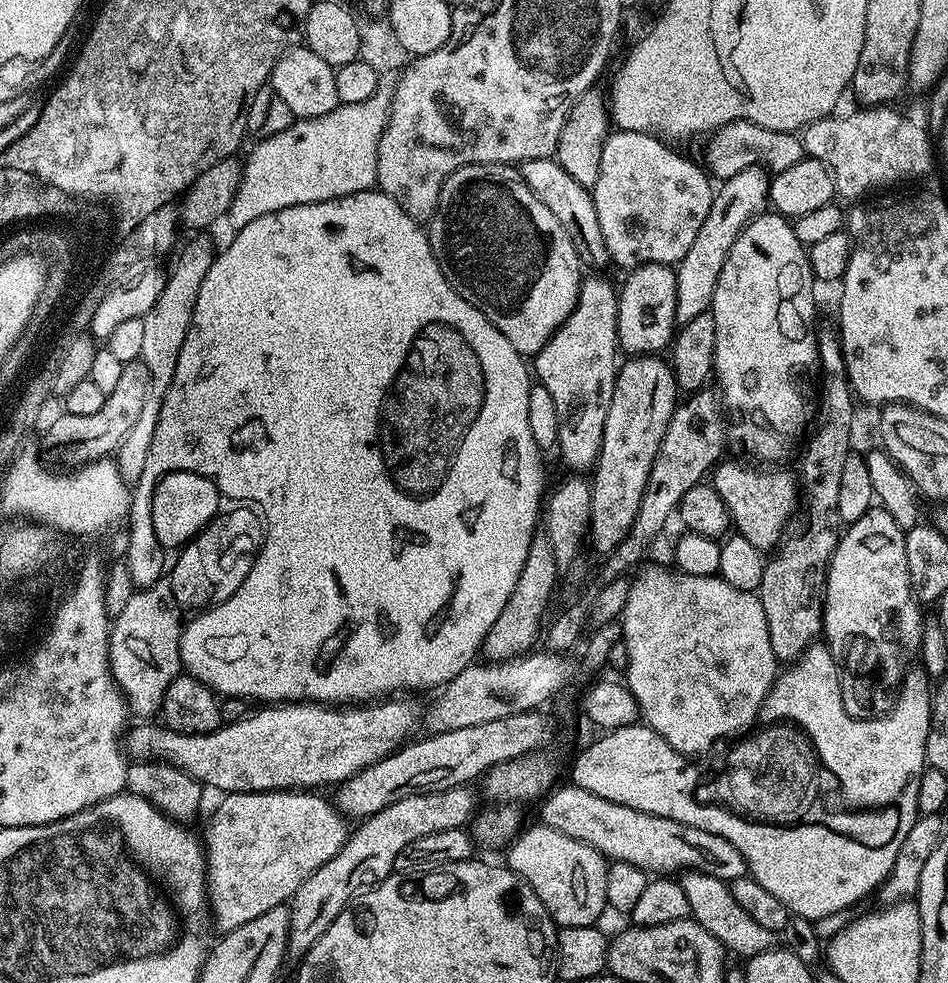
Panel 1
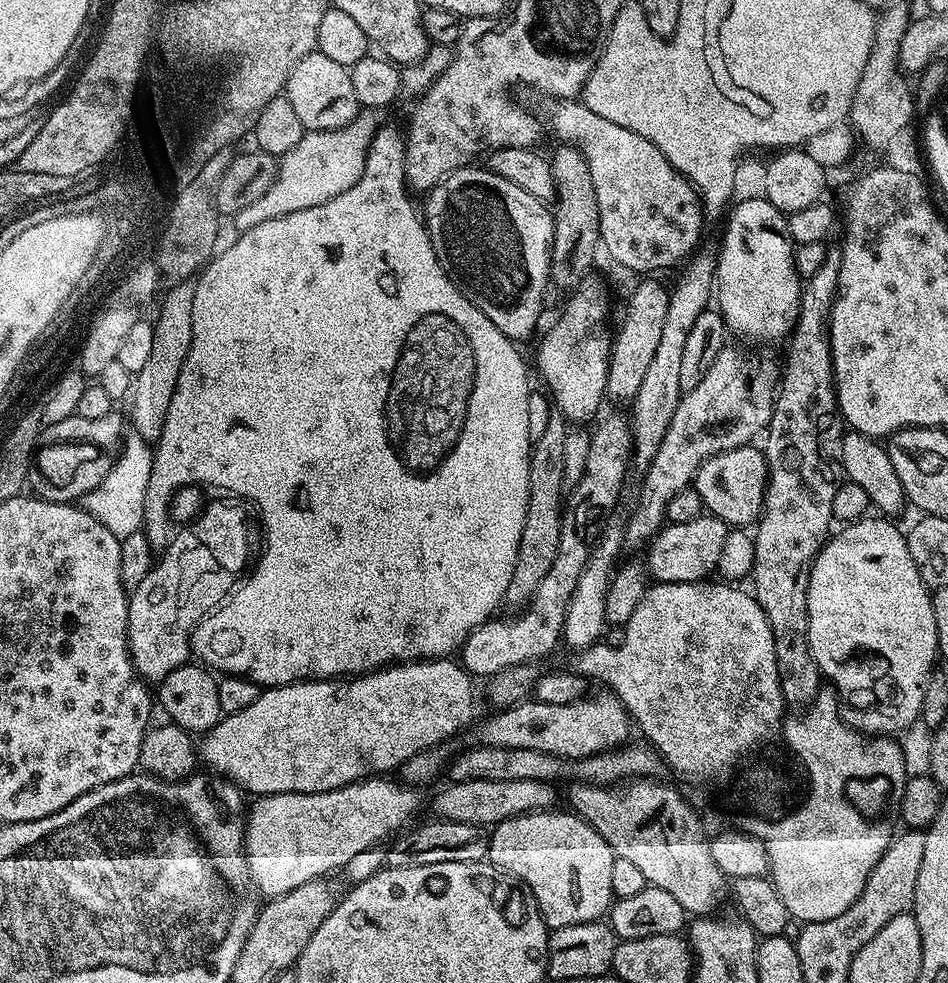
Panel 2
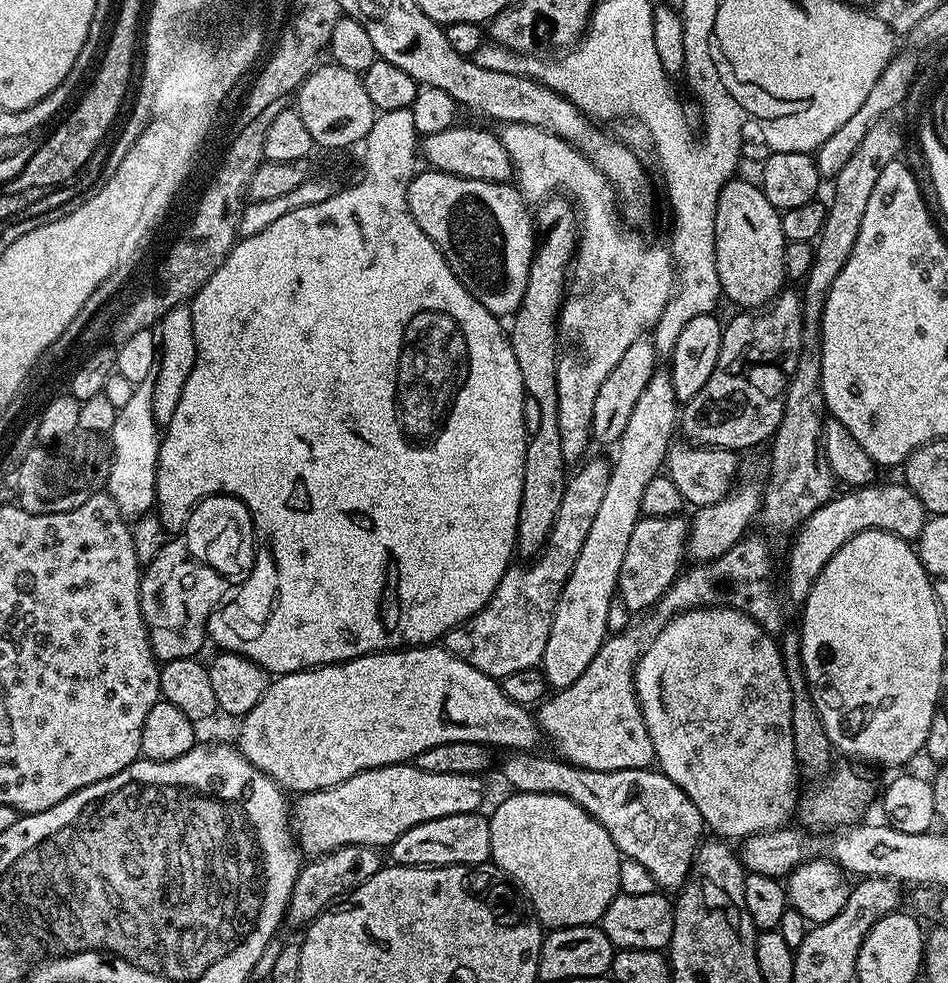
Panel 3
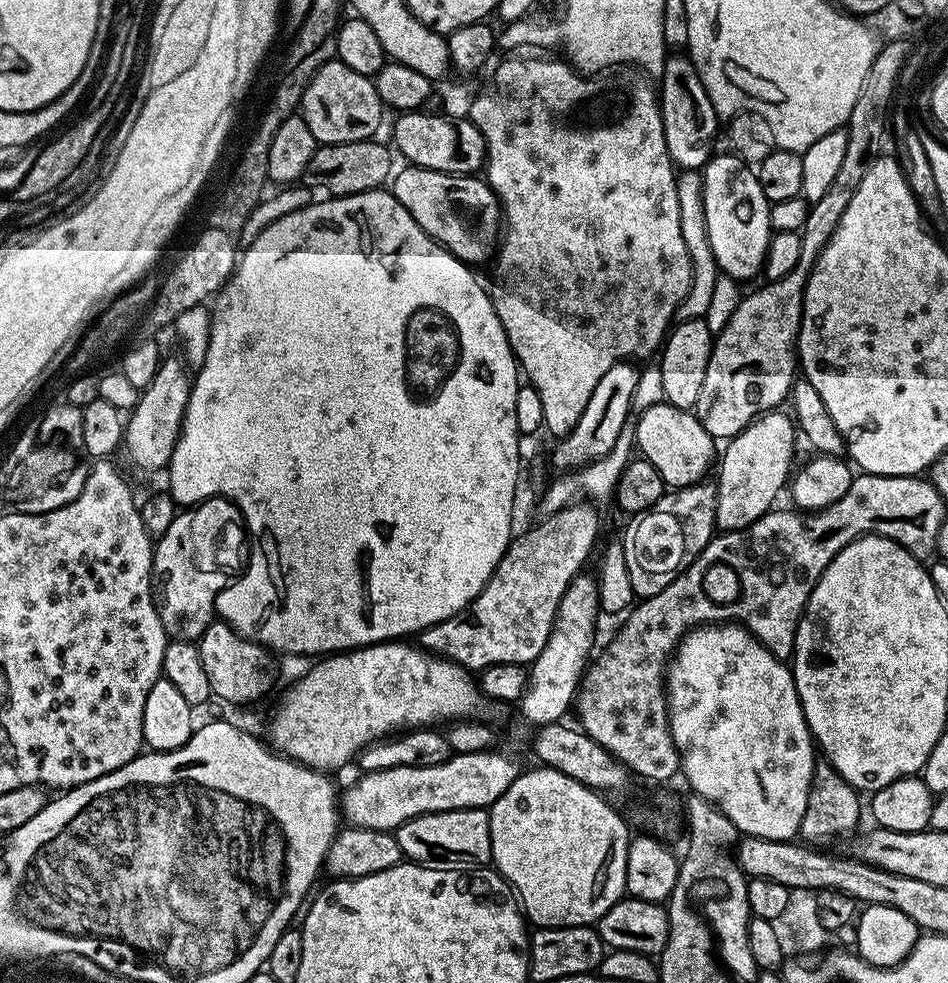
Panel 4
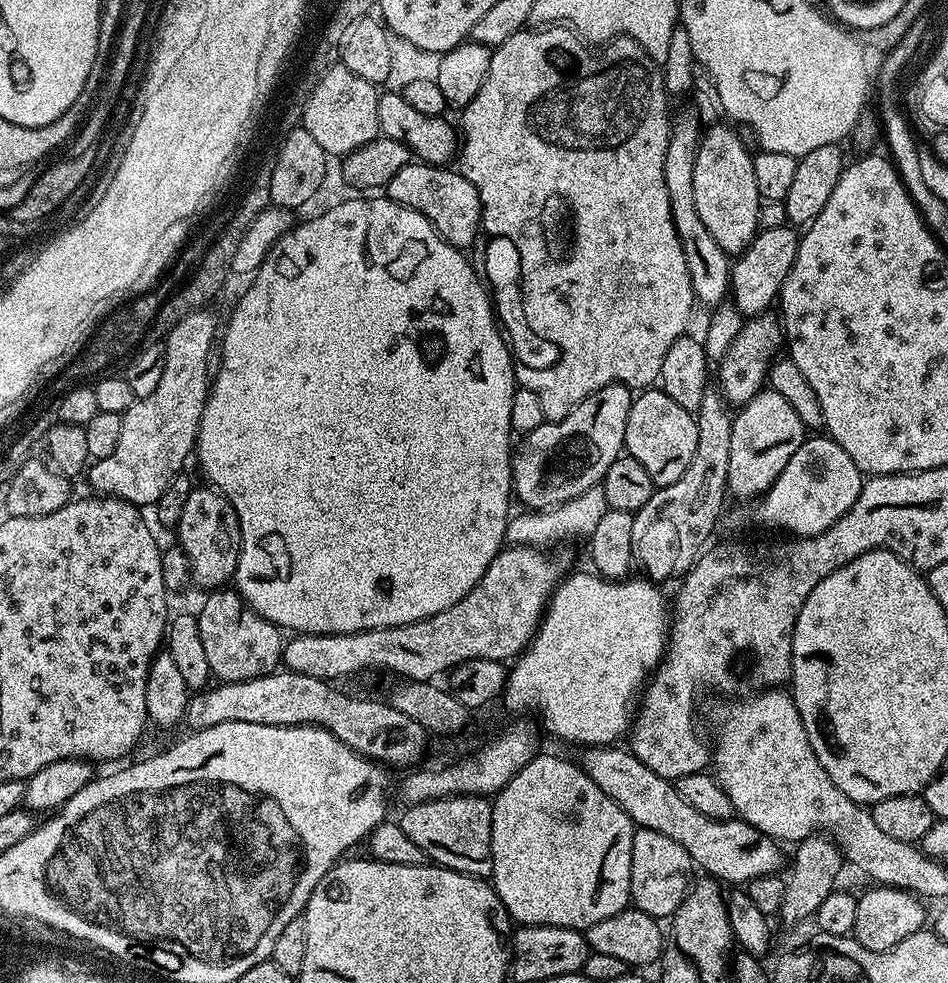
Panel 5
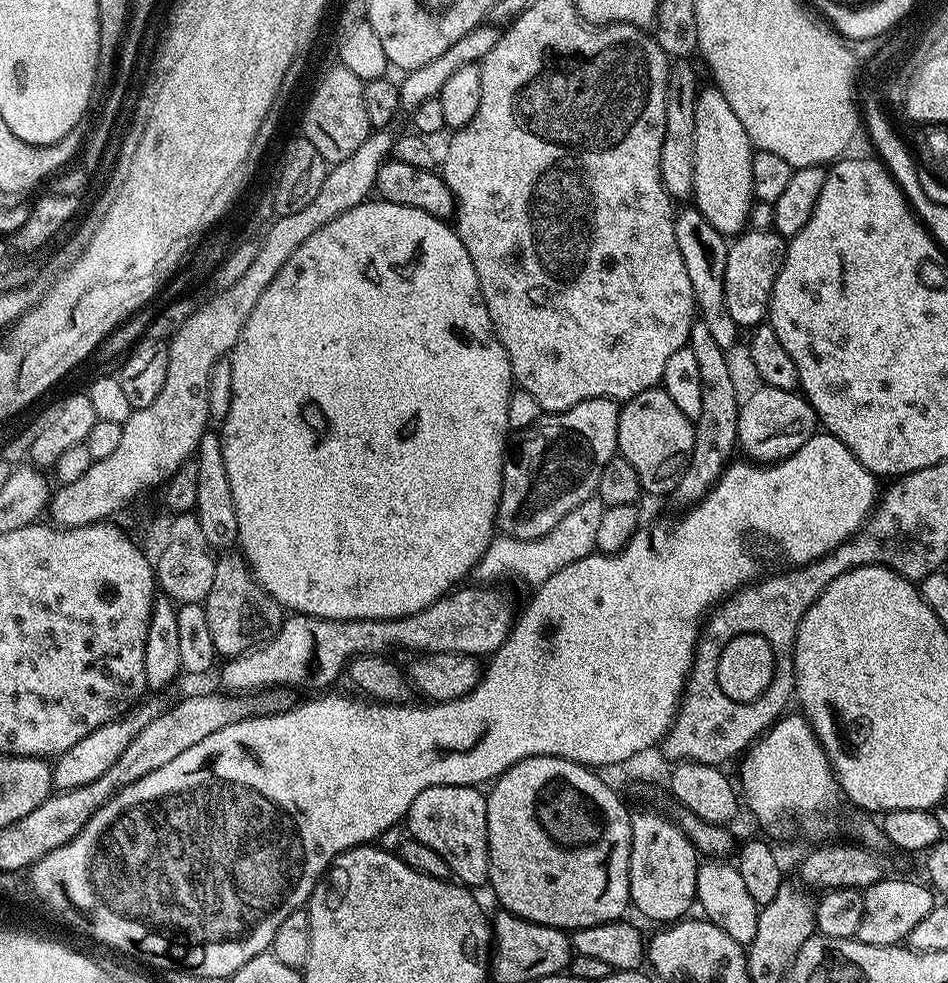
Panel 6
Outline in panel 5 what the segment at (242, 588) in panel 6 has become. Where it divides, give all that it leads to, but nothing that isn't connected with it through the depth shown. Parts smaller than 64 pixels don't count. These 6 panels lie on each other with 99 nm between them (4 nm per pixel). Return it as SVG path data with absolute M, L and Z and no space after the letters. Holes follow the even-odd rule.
M221 586L209 591L208 596L201 606L200 612L195 613L198 622L198 630L202 634L202 647L206 658L210 662L210 670L213 677L221 684L230 682L246 682L250 678L265 676L277 671L281 667L284 658L285 633L277 624L272 624L266 618L262 618L254 609L245 602L240 593L228 586Z

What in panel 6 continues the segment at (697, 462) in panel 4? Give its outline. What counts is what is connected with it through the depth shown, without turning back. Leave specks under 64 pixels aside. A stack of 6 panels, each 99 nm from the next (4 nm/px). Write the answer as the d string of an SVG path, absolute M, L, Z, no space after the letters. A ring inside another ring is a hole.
M657 386L642 390L642 394L623 401L616 447L619 455L634 466L641 489L660 496L663 492L671 493L682 478L694 450L695 433L693 421L678 410L678 405L670 399L670 394L664 392L663 387Z

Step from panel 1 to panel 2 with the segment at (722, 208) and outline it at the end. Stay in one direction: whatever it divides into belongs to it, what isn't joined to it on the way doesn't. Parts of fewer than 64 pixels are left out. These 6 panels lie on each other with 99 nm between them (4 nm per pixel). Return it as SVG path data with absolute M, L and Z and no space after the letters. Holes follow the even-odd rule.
M697 251L695 256L684 266L684 277L671 289L666 310L666 323L662 325L662 338L658 341L658 351L650 362L650 370L642 377L642 386L638 386L638 394L630 402L632 416L632 459L640 470L645 470L658 453L658 446L666 435L667 427L682 397L682 350L686 347L686 338L698 314L709 311L714 300L716 286L716 256L713 253Z

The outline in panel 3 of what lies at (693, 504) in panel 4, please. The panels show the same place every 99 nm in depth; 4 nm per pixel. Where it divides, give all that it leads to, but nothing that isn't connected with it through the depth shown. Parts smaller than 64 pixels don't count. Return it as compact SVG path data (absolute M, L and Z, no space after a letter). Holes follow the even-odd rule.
M641 515L634 530L630 533L630 543L622 558L622 570L618 574L616 590L618 599L634 614L644 614L664 597L673 580L681 571L680 559L685 559L688 542L687 519L683 515L645 516Z

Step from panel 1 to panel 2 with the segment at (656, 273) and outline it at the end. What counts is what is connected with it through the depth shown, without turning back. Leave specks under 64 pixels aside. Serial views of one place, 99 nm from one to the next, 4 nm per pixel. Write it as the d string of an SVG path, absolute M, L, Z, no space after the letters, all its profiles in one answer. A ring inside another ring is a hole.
M644 278L632 292L628 305L624 308L624 321L620 324L620 332L615 333L610 354L610 366L606 370L608 396L612 400L631 402L638 394L638 386L642 386L642 377L650 370L650 362L658 351L658 341L662 338L662 325L666 323L669 289L659 284L659 279Z

